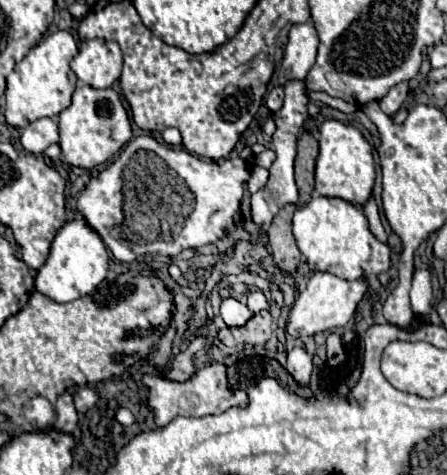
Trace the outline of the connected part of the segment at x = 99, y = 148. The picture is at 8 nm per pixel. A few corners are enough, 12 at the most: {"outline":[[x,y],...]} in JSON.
{"outline":[[78,86],[60,112],[62,162],[96,168],[132,138],[112,88]]}

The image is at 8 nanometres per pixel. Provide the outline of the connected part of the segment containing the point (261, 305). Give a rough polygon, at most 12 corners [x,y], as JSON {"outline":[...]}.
{"outline":[[252,289],[247,306],[256,314],[266,310],[268,302],[260,290]]}

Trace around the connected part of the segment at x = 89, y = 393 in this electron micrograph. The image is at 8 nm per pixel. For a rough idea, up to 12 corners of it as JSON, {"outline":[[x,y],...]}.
{"outline":[[80,388],[74,392],[78,412],[86,412],[99,399],[95,389]]}

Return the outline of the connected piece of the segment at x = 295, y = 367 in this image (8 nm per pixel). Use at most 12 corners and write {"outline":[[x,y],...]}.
{"outline":[[304,348],[288,352],[286,370],[300,386],[310,384],[312,356]]}

